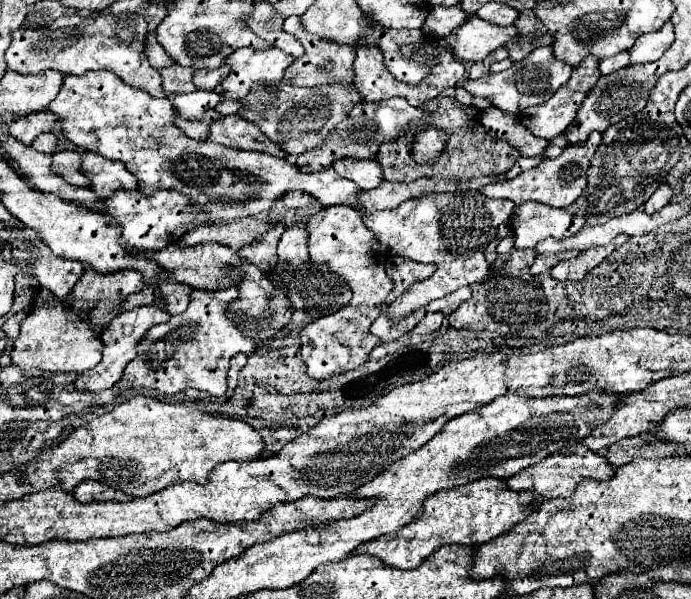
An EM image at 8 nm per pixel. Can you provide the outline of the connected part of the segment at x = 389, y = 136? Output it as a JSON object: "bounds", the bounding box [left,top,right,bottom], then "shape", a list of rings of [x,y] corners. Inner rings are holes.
{"bounds":[296,98,430,172],"shape":[[[388,98],[380,104],[372,104],[372,102],[354,104],[352,110],[344,116],[344,120],[340,120],[336,124],[330,138],[324,140],[320,146],[300,154],[296,158],[296,166],[302,172],[316,172],[326,166],[332,166],[340,158],[372,160],[372,158],[376,158],[380,144],[400,138],[402,134],[408,132],[410,122],[420,122],[420,120],[426,120],[428,116],[430,116],[430,112],[426,112],[422,108],[412,108],[404,98]]]}

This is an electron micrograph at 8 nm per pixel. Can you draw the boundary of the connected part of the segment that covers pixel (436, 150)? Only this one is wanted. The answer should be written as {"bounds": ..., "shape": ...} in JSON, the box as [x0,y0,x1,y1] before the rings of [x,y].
{"bounds":[412,128,446,162],"shape":[[[426,128],[426,130],[418,132],[414,146],[412,146],[414,160],[428,162],[428,160],[436,158],[436,154],[440,154],[444,150],[444,140],[446,140],[446,134],[436,128]]]}

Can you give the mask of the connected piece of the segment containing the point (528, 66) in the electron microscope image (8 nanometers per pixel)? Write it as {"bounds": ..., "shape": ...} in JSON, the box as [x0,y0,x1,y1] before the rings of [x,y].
{"bounds":[464,46,572,114],"shape":[[[544,46],[544,48],[536,48],[532,50],[524,60],[514,62],[508,70],[498,72],[498,74],[488,74],[480,80],[464,80],[464,88],[472,94],[472,96],[480,96],[480,98],[488,98],[492,100],[492,106],[510,112],[510,114],[520,114],[522,110],[530,108],[530,106],[538,106],[542,102],[546,102],[562,84],[566,84],[572,76],[572,66],[560,62],[554,58],[552,54],[552,46]]]}

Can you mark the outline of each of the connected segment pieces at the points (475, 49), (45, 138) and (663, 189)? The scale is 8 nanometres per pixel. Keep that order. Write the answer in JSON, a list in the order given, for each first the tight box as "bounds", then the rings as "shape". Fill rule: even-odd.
[{"bounds":[444,16,516,62],"shape":[[[468,16],[458,28],[444,36],[444,46],[460,62],[484,60],[492,50],[506,46],[516,38],[514,26],[494,26],[478,16]]]},{"bounds":[32,132,56,154],"shape":[[[46,132],[46,134],[40,134],[34,142],[32,142],[32,148],[38,150],[38,152],[46,152],[46,154],[52,154],[56,152],[56,136]]]},{"bounds":[644,184,672,214],"shape":[[[660,184],[658,190],[648,198],[648,202],[644,204],[644,212],[646,214],[656,214],[660,208],[664,208],[668,202],[670,202],[670,196],[672,196],[672,190],[668,184]]]}]

